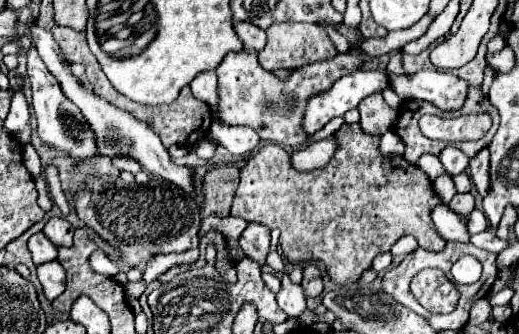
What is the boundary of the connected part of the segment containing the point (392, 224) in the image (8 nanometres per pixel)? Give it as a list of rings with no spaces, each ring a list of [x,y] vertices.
[[[356,123],[356,125],[342,125],[342,127],[336,131],[334,137],[336,137],[336,143],[338,143],[336,153],[332,155],[332,159],[328,161],[326,167],[314,169],[314,171],[296,171],[296,169],[292,167],[290,153],[288,153],[286,149],[282,149],[280,145],[274,145],[274,143],[264,145],[264,147],[242,167],[242,171],[240,171],[240,185],[238,185],[238,191],[236,191],[236,195],[234,195],[232,215],[234,215],[234,217],[242,217],[242,219],[246,219],[248,223],[266,225],[268,229],[280,229],[280,247],[282,247],[282,251],[284,251],[284,257],[286,257],[290,263],[304,263],[304,261],[310,261],[310,259],[322,261],[322,263],[326,265],[330,277],[332,277],[338,285],[352,285],[352,283],[356,283],[356,281],[360,279],[360,275],[362,275],[366,269],[372,267],[372,259],[374,259],[376,255],[384,253],[384,251],[390,251],[390,247],[392,247],[400,237],[404,237],[404,235],[416,237],[418,243],[420,243],[420,247],[424,247],[424,249],[428,249],[428,251],[440,251],[440,249],[444,249],[446,239],[436,233],[434,223],[432,223],[432,217],[430,217],[432,209],[434,209],[436,205],[440,205],[442,199],[440,199],[438,193],[434,191],[432,181],[428,179],[428,175],[424,175],[422,169],[418,169],[416,165],[408,163],[404,157],[398,157],[398,155],[394,155],[394,157],[384,157],[384,155],[380,153],[380,149],[378,149],[378,145],[380,145],[380,135],[368,135],[368,133],[364,133],[358,123]]]

